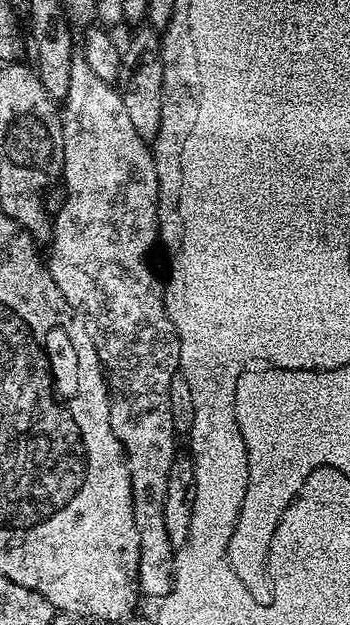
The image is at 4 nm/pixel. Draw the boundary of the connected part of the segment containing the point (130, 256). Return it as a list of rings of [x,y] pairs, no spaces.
[[[74,56],[71,63],[71,83],[67,90],[67,95],[63,100],[63,112],[61,113],[61,134],[63,135],[63,147],[65,148],[65,164],[63,166],[63,190],[65,195],[65,201],[62,203],[62,207],[59,212],[52,218],[51,221],[51,242],[53,241],[53,254],[47,257],[47,268],[51,276],[55,279],[55,283],[59,287],[59,291],[63,291],[63,295],[67,299],[67,303],[71,303],[71,307],[76,313],[81,314],[81,318],[85,320],[85,326],[87,327],[87,335],[91,335],[93,345],[97,348],[97,354],[101,360],[101,368],[107,378],[107,384],[109,386],[109,418],[111,419],[111,431],[115,431],[115,435],[119,439],[119,443],[125,449],[125,462],[129,465],[129,474],[131,475],[131,499],[133,500],[133,510],[135,511],[135,527],[139,531],[139,567],[137,568],[137,587],[142,594],[145,593],[149,597],[154,599],[160,599],[171,591],[173,586],[173,558],[175,556],[175,546],[171,543],[171,539],[167,539],[167,523],[163,519],[163,499],[167,499],[167,475],[171,475],[171,463],[175,456],[175,450],[173,450],[173,437],[175,438],[175,430],[173,428],[173,420],[171,419],[171,403],[169,402],[169,392],[171,391],[171,379],[178,376],[179,366],[181,364],[181,352],[179,351],[179,339],[177,338],[177,329],[171,323],[171,319],[167,315],[165,310],[165,290],[163,288],[162,278],[157,278],[153,274],[153,269],[149,266],[149,252],[153,249],[153,244],[156,246],[159,241],[159,230],[157,228],[157,192],[159,191],[159,179],[157,178],[157,172],[155,171],[155,163],[153,162],[152,148],[139,137],[138,132],[134,130],[134,125],[130,122],[130,116],[127,115],[126,108],[123,107],[123,99],[121,98],[118,90],[114,88],[112,84],[103,79],[99,79],[99,75],[95,75],[95,71],[91,71],[91,67],[85,62],[84,56]]]

